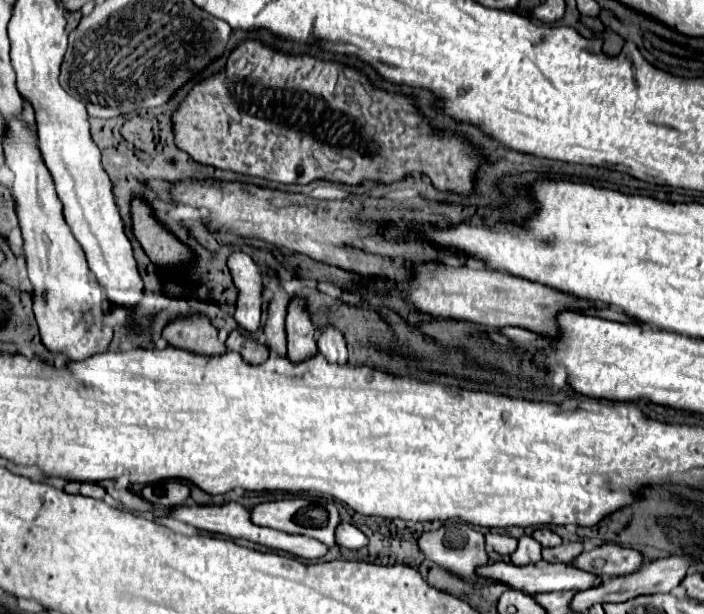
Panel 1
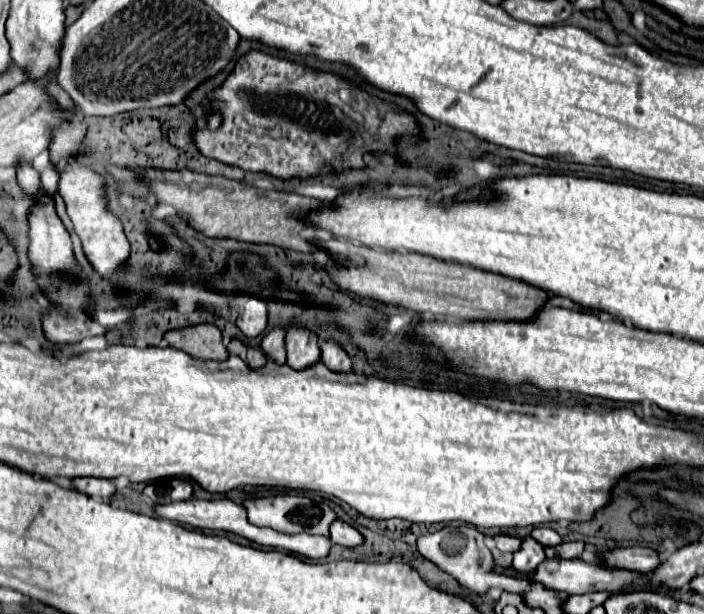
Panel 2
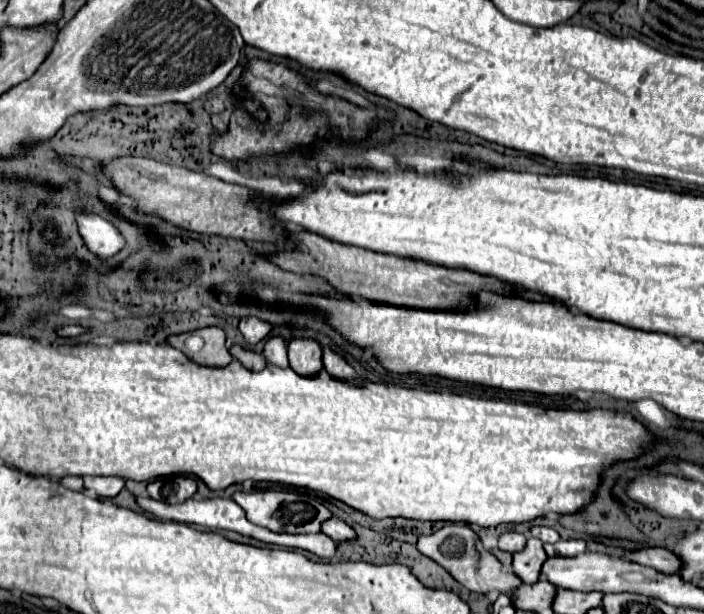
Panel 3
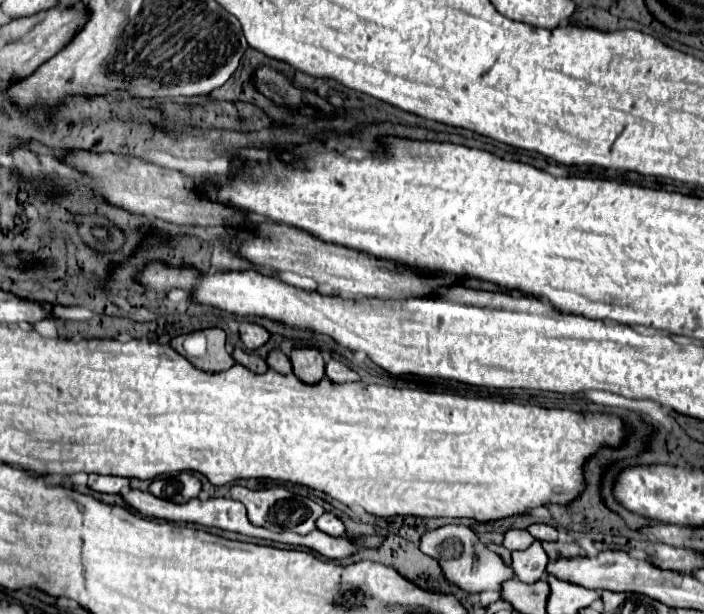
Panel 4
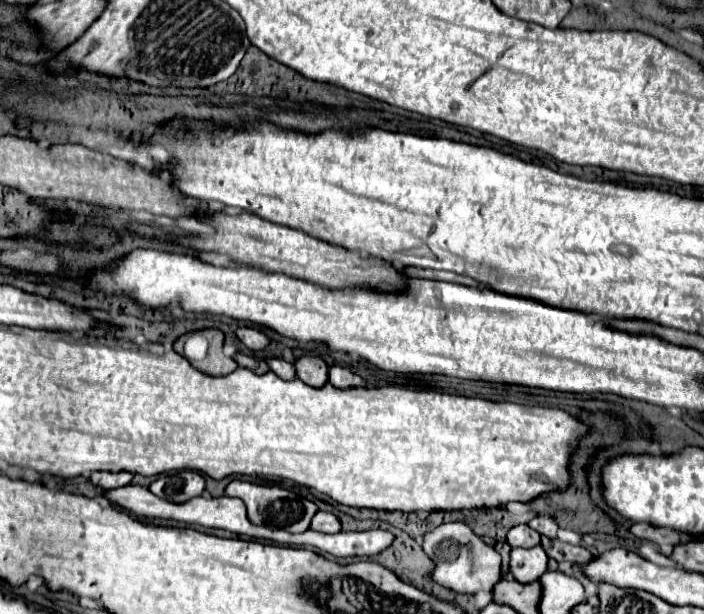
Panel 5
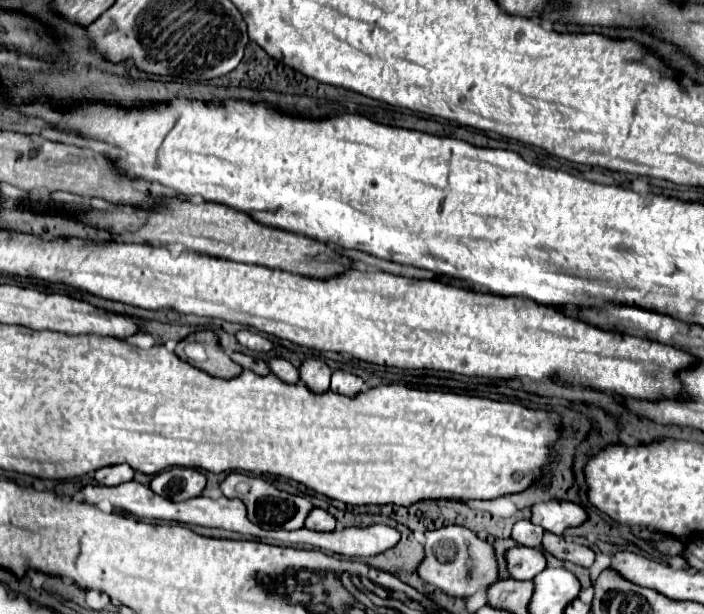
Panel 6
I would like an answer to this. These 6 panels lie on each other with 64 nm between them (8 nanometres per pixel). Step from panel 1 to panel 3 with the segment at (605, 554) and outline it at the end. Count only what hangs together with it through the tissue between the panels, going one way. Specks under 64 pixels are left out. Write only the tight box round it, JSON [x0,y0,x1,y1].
[630,548,684,574]

